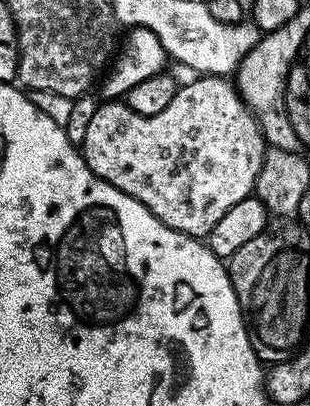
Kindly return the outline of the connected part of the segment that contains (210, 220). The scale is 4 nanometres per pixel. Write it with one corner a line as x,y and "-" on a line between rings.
201,75
193,80
197,81
191,82
190,85
182,84
178,88
175,99
171,99
170,105
163,111
159,111
159,115
139,115
135,111
131,111
131,107
121,99
98,104
95,115
87,127
87,136
83,138
83,143
79,148
87,167
91,167
91,171
95,175
99,175
99,179
111,183
111,187
123,191
123,195
131,195
131,199
139,199
139,203
143,203
143,207
147,207
147,211
151,211
151,215
155,215
155,219
159,219
167,227
180,233
186,233
189,237
205,239
208,238
211,227
215,227
215,223
219,223
219,219
223,219
224,213
230,207
235,207
235,203
239,203
239,199
247,199
256,190
259,167
263,167
267,142
265,136
261,134
261,125
258,123
257,117
249,110
245,100
237,92
236,84
228,76

